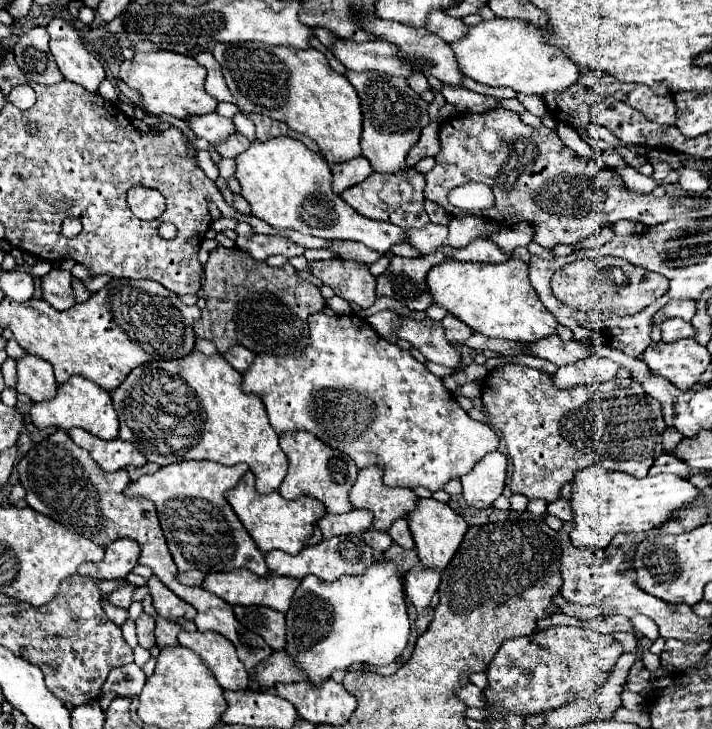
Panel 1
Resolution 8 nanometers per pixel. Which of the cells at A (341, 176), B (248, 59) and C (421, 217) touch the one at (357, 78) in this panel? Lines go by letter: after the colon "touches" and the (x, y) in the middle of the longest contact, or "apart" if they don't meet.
A: touches (368, 161)
B: touches (360, 109)
C: touches (386, 173)

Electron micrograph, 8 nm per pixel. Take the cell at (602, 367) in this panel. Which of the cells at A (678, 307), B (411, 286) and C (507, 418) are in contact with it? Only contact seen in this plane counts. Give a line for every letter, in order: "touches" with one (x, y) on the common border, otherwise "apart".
A: apart
B: apart
C: touches (570, 387)

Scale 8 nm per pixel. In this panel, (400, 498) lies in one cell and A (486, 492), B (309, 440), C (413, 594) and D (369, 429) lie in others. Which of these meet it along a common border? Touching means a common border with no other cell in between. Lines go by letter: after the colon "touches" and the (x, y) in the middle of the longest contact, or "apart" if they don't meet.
A: apart
B: touches (350, 490)
C: apart
D: touches (382, 478)

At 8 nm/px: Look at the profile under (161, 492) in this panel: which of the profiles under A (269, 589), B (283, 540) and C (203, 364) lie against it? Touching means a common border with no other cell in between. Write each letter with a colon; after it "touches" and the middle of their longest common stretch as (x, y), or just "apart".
A: touches (238, 568)
B: touches (238, 516)
C: touches (210, 461)

